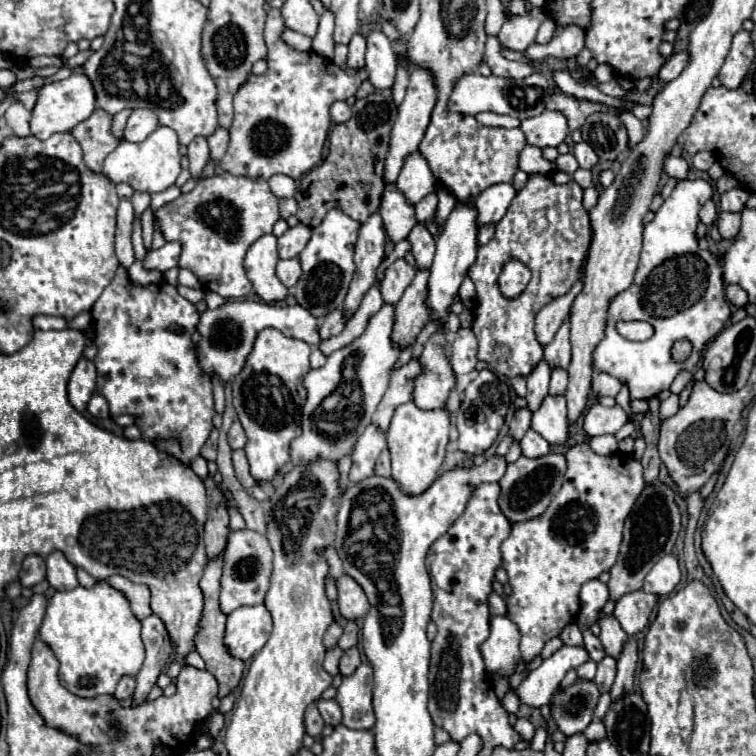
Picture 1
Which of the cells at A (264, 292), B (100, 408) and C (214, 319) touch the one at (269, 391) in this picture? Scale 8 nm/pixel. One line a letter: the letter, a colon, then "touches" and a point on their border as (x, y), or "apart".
A: apart
B: apart
C: touches (280, 332)

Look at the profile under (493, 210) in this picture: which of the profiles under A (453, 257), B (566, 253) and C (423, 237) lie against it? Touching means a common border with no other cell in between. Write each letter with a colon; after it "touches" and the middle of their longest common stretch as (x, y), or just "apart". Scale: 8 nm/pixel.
A: touches (477, 213)
B: touches (507, 208)
C: apart

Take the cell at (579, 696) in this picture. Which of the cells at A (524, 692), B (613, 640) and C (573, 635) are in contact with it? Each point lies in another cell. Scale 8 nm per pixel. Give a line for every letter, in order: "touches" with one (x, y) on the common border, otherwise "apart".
A: touches (553, 694)
B: apart
C: apart

